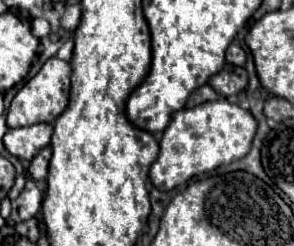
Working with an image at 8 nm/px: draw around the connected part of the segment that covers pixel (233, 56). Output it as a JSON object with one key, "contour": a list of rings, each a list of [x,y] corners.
{"contour":[[[232,44],[232,46],[228,48],[228,52],[226,52],[226,62],[236,64],[236,66],[244,66],[244,62],[246,62],[246,52],[244,52],[238,44]]]}

